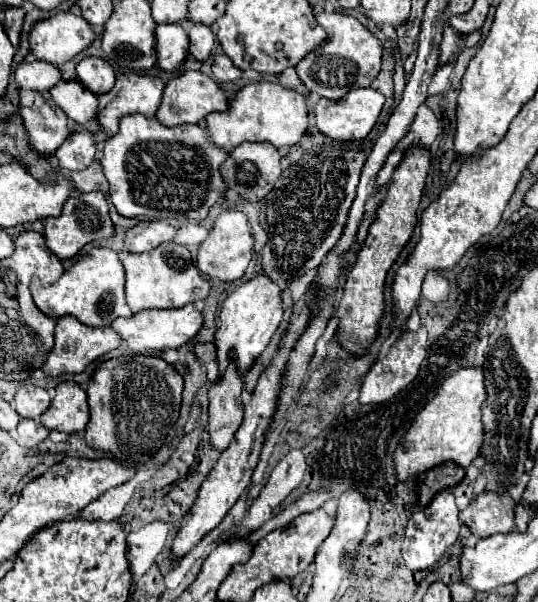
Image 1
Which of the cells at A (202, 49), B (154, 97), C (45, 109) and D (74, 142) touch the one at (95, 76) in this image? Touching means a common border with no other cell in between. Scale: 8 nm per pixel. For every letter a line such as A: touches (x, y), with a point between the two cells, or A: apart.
A: apart
B: touches (114, 82)
C: apart
D: apart

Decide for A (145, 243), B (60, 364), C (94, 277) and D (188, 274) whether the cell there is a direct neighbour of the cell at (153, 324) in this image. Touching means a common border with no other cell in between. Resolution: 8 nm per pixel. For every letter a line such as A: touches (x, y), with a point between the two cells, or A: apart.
A: apart
B: touches (116, 333)
C: touches (121, 316)
D: touches (165, 308)

